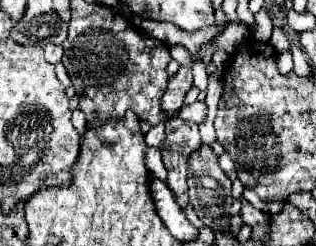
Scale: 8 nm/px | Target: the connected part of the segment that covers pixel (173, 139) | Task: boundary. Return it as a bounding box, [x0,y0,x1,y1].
[162,115,202,193]

